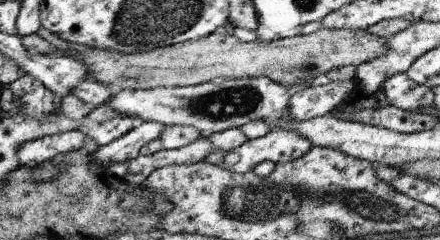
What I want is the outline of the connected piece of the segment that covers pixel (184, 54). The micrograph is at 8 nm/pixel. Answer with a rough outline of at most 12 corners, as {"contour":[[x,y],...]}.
{"contour":[[366,30],[271,42],[214,33],[125,54],[36,34],[111,94],[267,77],[288,95],[386,53]]}

